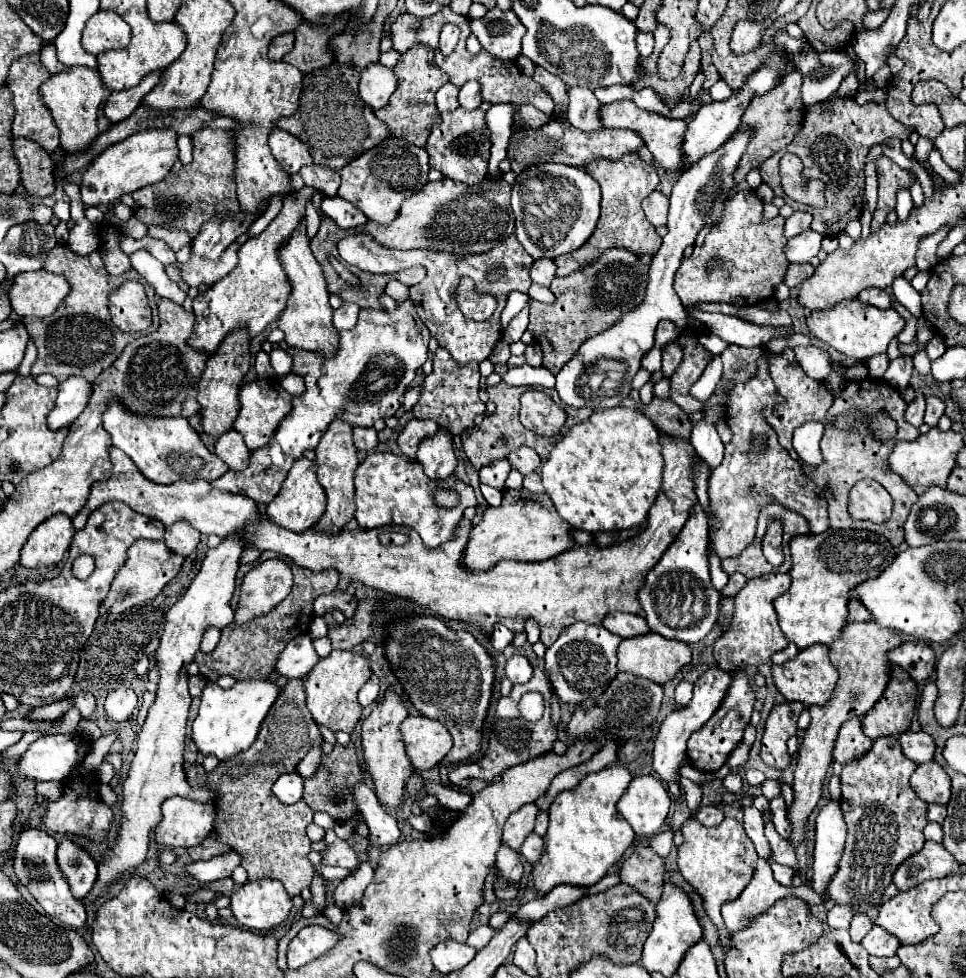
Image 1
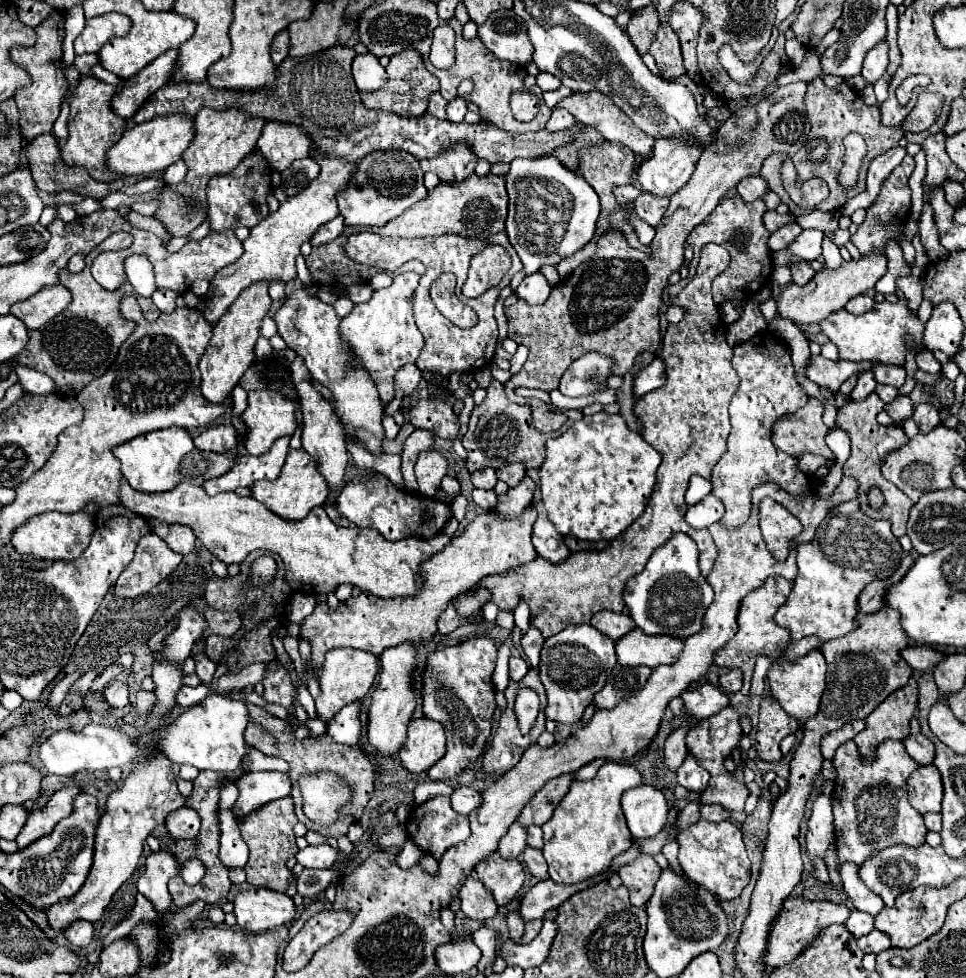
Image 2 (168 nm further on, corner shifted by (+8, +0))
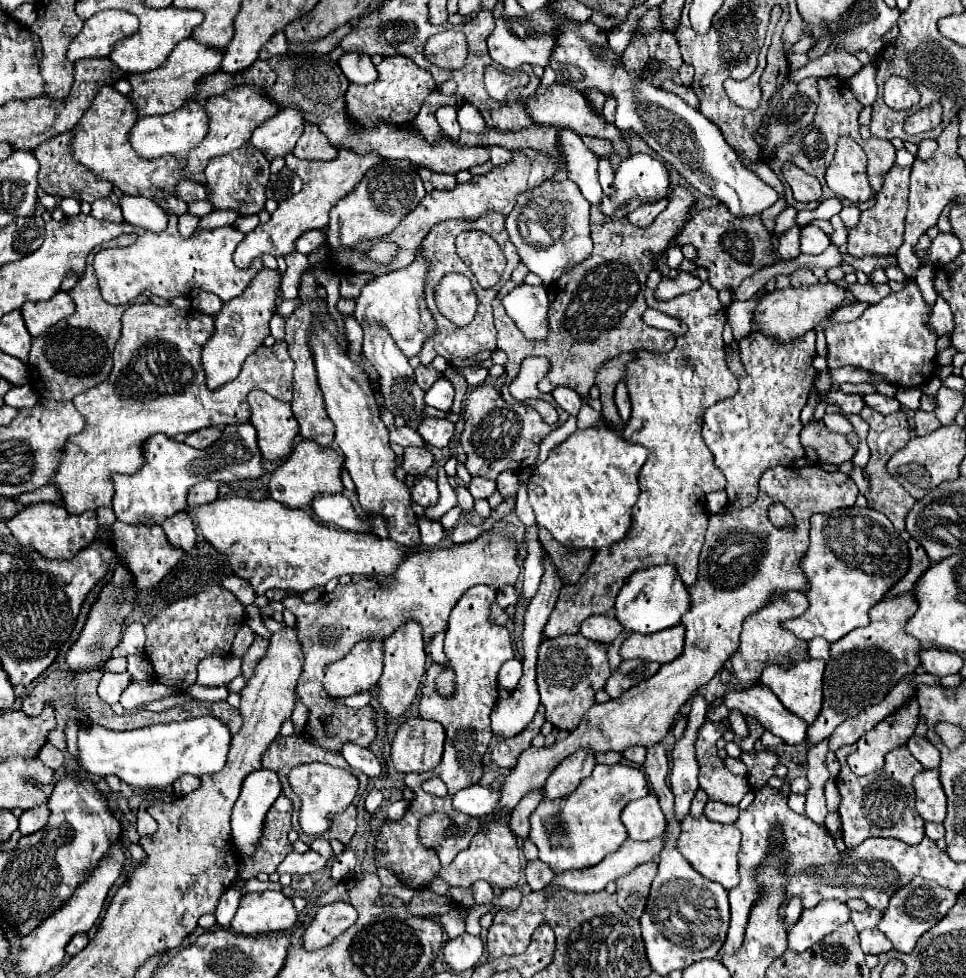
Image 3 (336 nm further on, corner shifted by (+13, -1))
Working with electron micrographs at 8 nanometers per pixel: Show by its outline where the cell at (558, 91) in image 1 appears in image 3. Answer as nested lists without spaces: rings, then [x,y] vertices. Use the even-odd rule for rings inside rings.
[[[558,129],[558,141],[566,155],[568,179],[580,187],[582,195],[592,205],[598,205],[600,199],[604,197],[596,173],[600,159],[582,143],[580,135],[576,135],[572,129]]]

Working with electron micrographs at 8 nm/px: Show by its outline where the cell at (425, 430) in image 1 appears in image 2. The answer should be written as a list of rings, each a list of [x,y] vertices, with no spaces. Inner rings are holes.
[[[417,428],[403,444],[403,464],[401,464],[401,472],[403,472],[403,480],[405,480],[405,488],[409,490],[409,494],[419,494],[417,490],[417,482],[415,482],[415,474],[413,474],[413,466],[419,458],[421,452],[429,452],[435,450],[435,434],[429,434],[429,430]]]

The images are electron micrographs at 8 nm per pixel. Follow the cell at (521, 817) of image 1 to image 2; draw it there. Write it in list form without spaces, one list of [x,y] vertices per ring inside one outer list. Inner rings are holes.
[[[575,772],[551,778],[537,792],[537,796],[533,796],[533,800],[523,808],[517,822],[523,824],[523,826],[529,826],[529,824],[541,826],[541,824],[545,824],[551,818],[557,802],[561,802],[561,798],[569,792],[569,786],[571,786],[573,780],[575,780]]]

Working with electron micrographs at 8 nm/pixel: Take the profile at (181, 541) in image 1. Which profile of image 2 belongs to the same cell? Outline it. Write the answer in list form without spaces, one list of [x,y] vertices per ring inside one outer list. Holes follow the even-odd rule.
[[[155,518],[147,520],[151,524],[151,530],[157,532],[173,552],[179,554],[189,554],[195,546],[195,534],[189,526],[183,524],[157,524],[155,526]]]

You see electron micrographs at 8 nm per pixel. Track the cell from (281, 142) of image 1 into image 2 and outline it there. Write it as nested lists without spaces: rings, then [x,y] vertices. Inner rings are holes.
[[[267,122],[257,140],[257,148],[267,158],[273,170],[283,172],[289,162],[309,156],[311,138],[309,132],[305,132],[297,124]]]

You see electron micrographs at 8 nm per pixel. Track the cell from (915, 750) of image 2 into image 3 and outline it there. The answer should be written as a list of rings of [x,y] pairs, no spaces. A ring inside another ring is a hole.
[[[914,735],[906,747],[922,763],[924,769],[936,769],[940,765],[940,751],[932,743],[928,743],[926,737]]]

